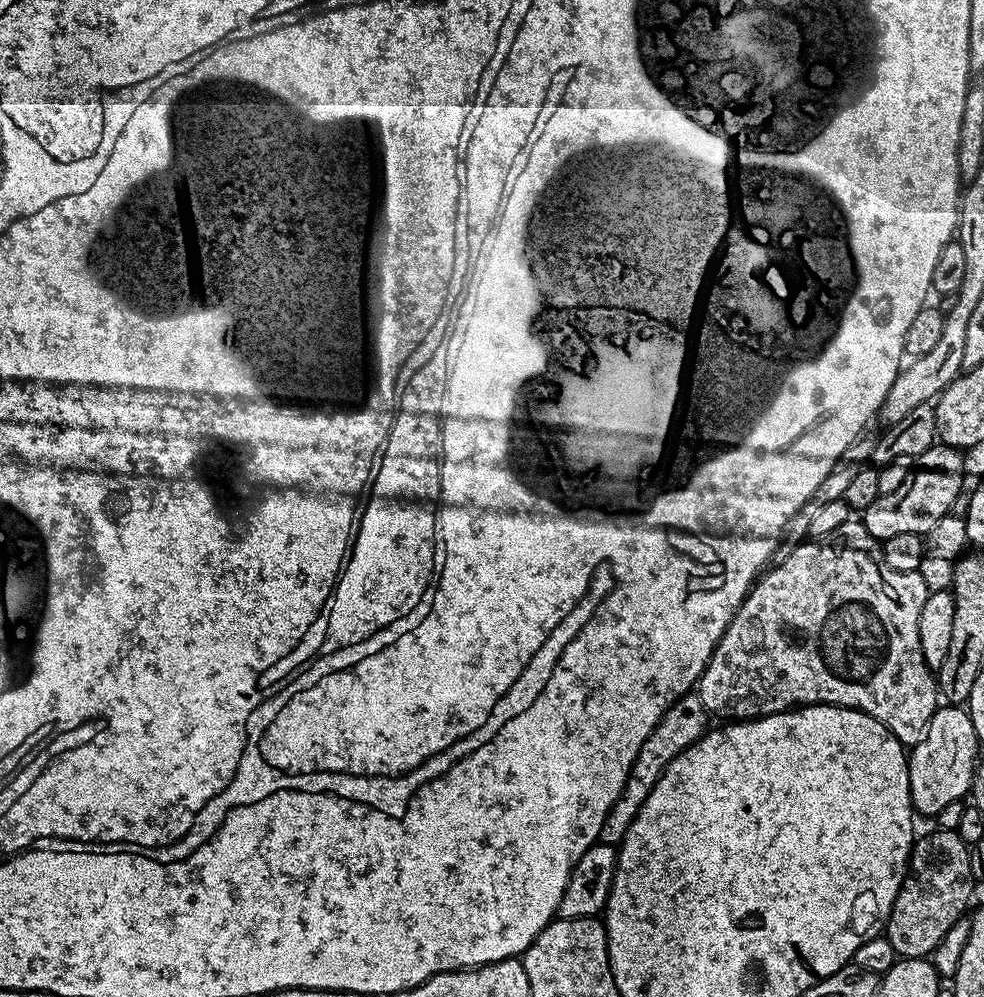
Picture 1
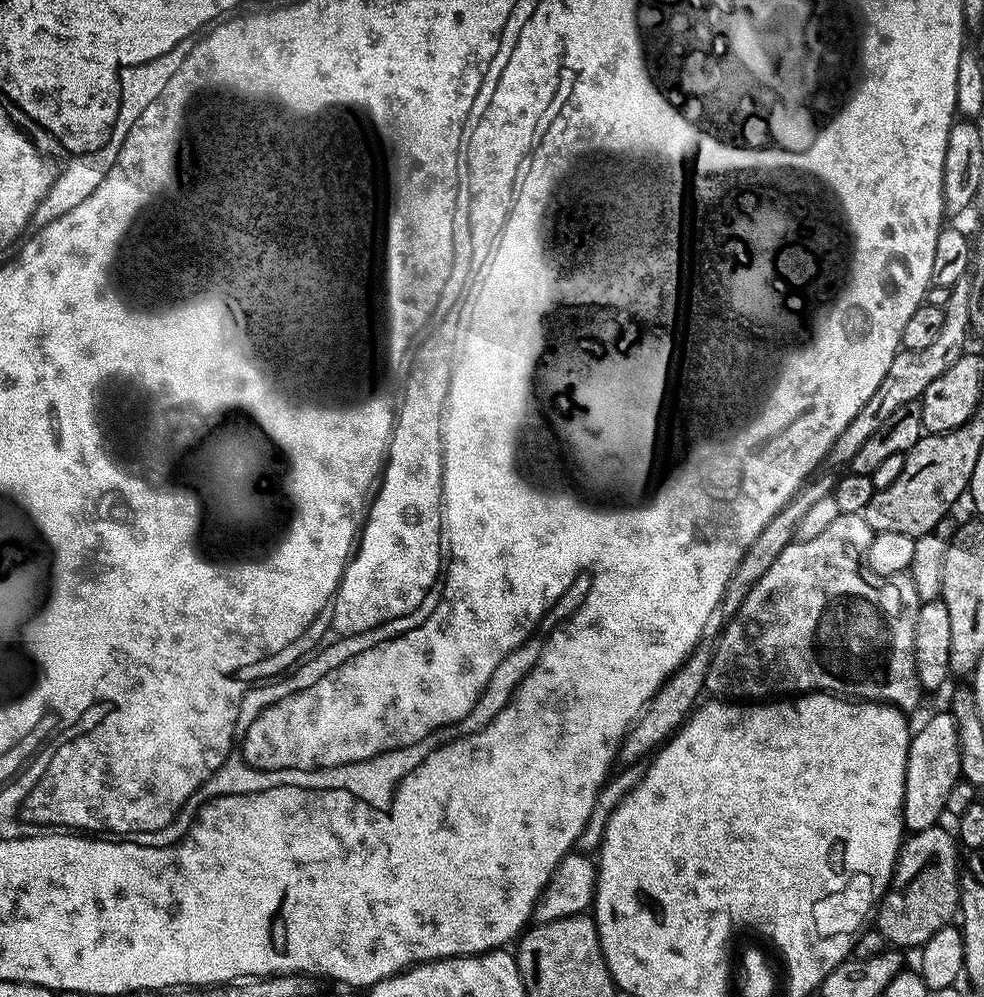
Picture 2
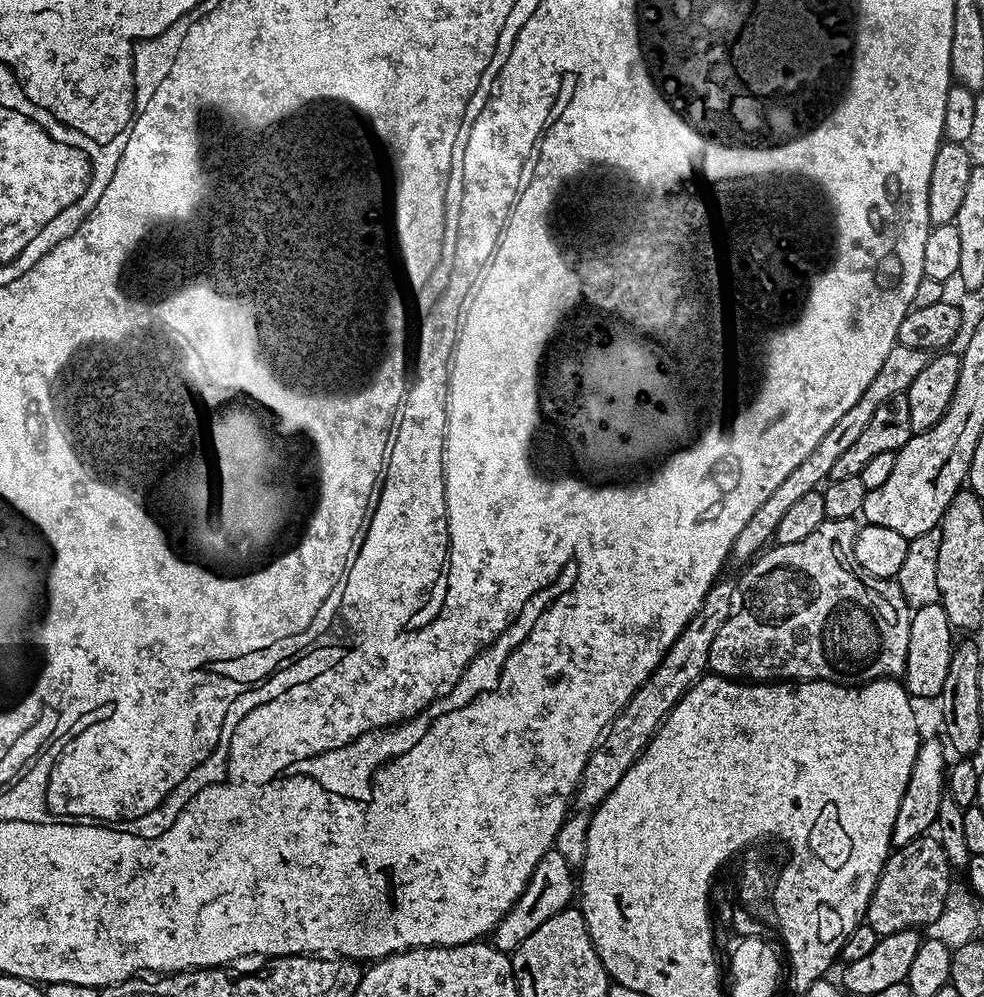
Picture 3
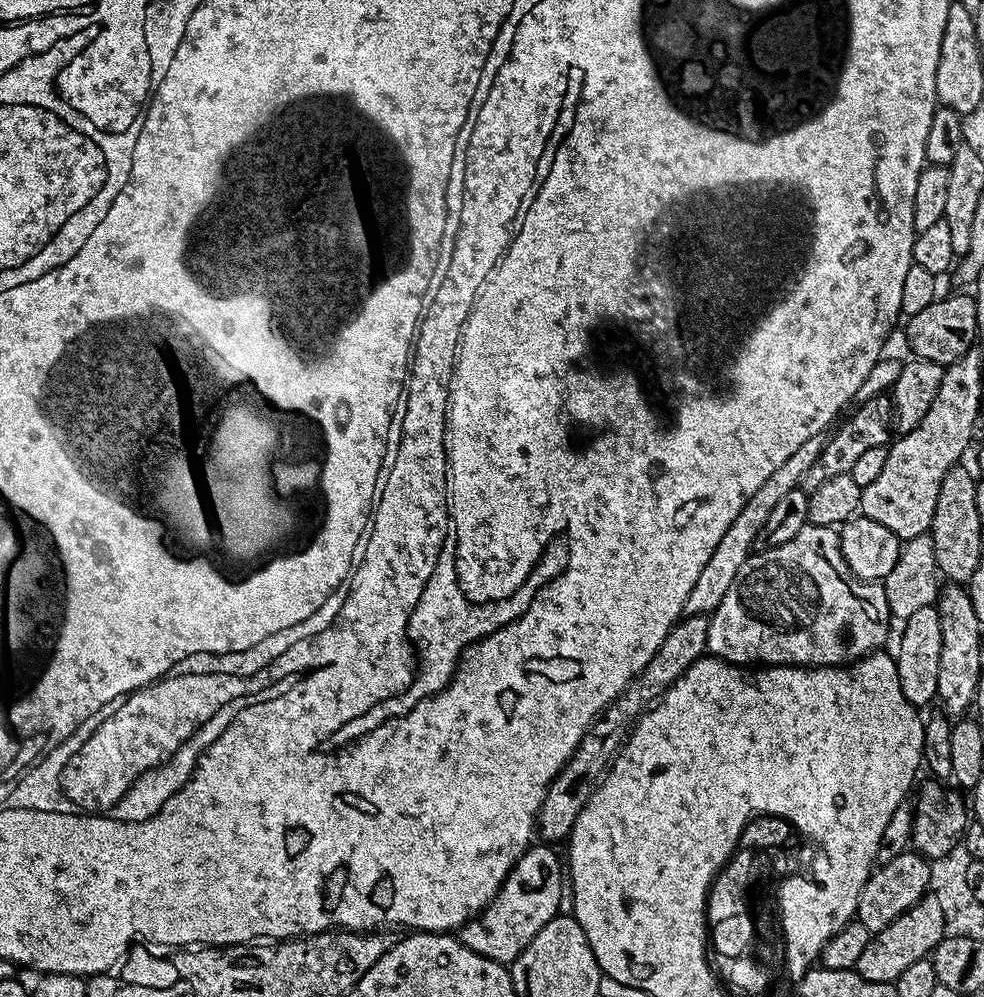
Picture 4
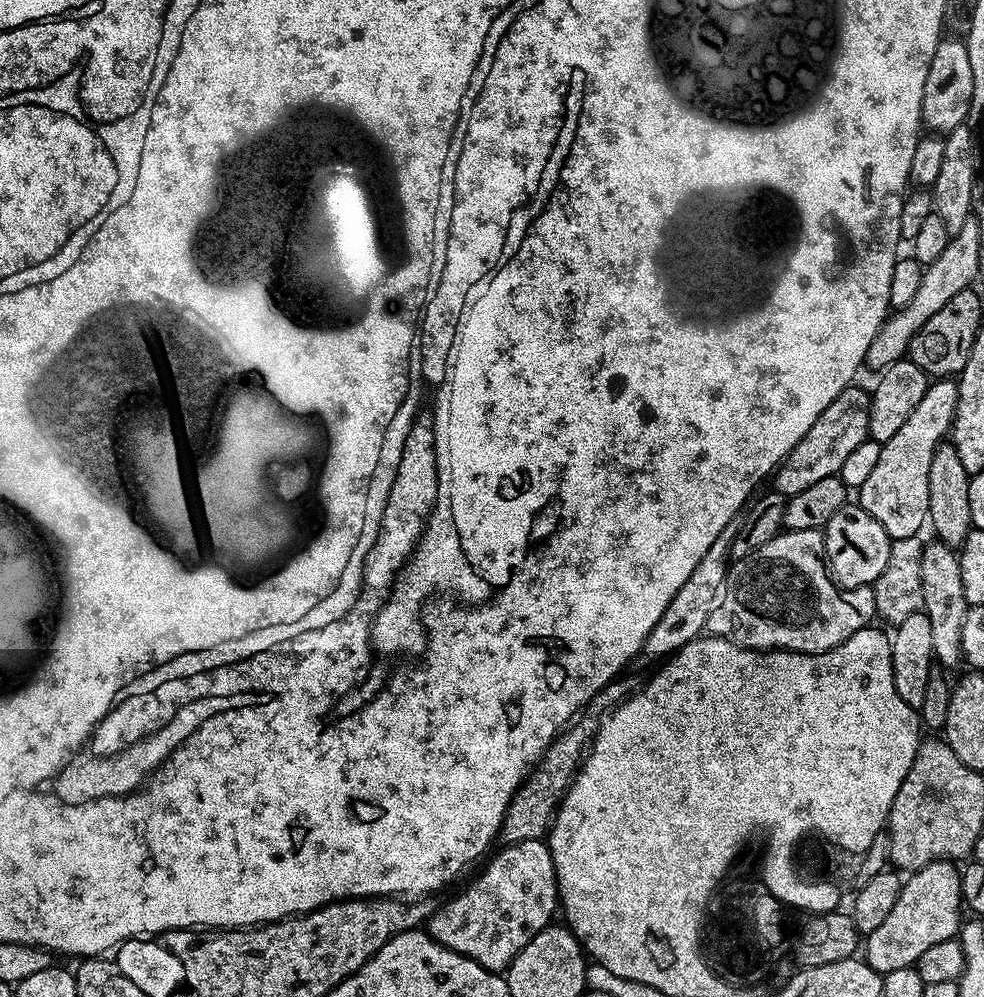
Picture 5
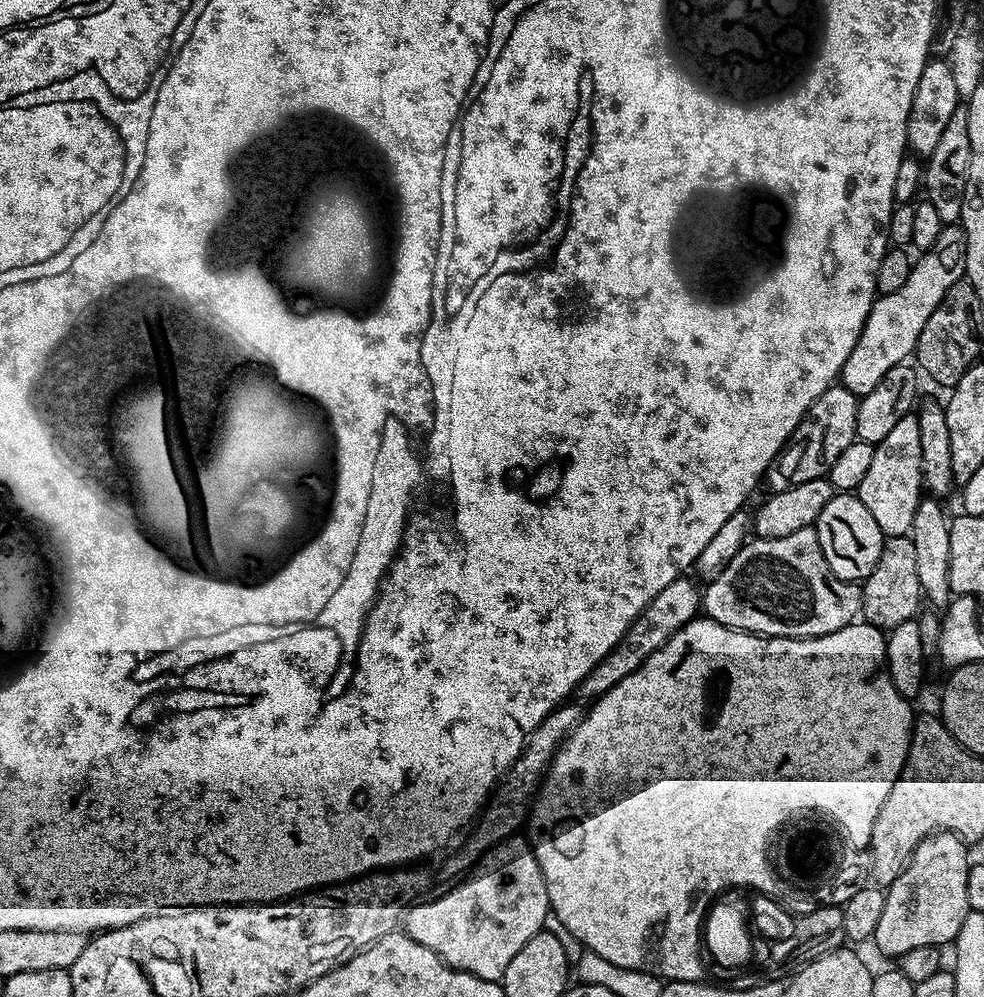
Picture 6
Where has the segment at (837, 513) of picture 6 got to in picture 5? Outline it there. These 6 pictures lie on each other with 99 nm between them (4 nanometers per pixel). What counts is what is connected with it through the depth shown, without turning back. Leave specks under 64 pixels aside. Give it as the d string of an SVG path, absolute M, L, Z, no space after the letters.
M846 506L838 510L834 518L830 518L830 522L822 531L832 579L845 590L875 584L882 570L886 570L886 562L890 562L892 545L892 540L886 534L886 530L882 530L879 522L870 518L870 514L866 514L864 508Z

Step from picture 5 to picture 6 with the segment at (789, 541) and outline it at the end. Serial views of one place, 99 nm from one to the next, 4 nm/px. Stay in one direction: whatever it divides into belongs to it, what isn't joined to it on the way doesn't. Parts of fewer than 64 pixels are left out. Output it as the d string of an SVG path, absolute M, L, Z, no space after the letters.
M810 527L797 530L794 534L786 534L786 538L749 539L744 548L738 550L738 554L734 554L734 559L731 560L730 566L726 566L726 570L722 570L722 574L718 574L718 578L707 581L706 587L702 592L702 608L706 613L707 619L718 622L727 628L735 628L741 632L755 632L758 636L793 636L801 640L807 636L825 636L834 630L842 630L847 624L853 623L862 612L862 588L859 583L840 580L832 573L830 566L826 562L826 554L822 554L822 546L818 542L816 529L815 527Z

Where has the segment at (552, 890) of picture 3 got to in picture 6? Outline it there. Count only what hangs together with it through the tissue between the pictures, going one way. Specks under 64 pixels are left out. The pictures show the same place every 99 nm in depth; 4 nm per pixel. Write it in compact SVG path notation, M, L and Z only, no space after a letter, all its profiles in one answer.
M520 834L509 836L498 846L488 849L471 872L449 887L453 887L449 892L433 900L421 899L413 903L402 917L404 935L434 950L434 954L438 954L438 958L445 960L452 968L469 972L478 978L503 981L506 966L510 966L514 954L518 954L518 950L522 950L522 946L526 946L534 934L544 931L544 923L550 914L546 878L542 878L538 858L532 853L532 844L522 837Z

